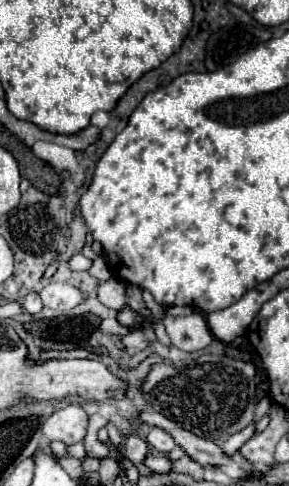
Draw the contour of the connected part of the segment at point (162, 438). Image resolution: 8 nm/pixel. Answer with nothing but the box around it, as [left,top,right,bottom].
[146,429,176,453]

